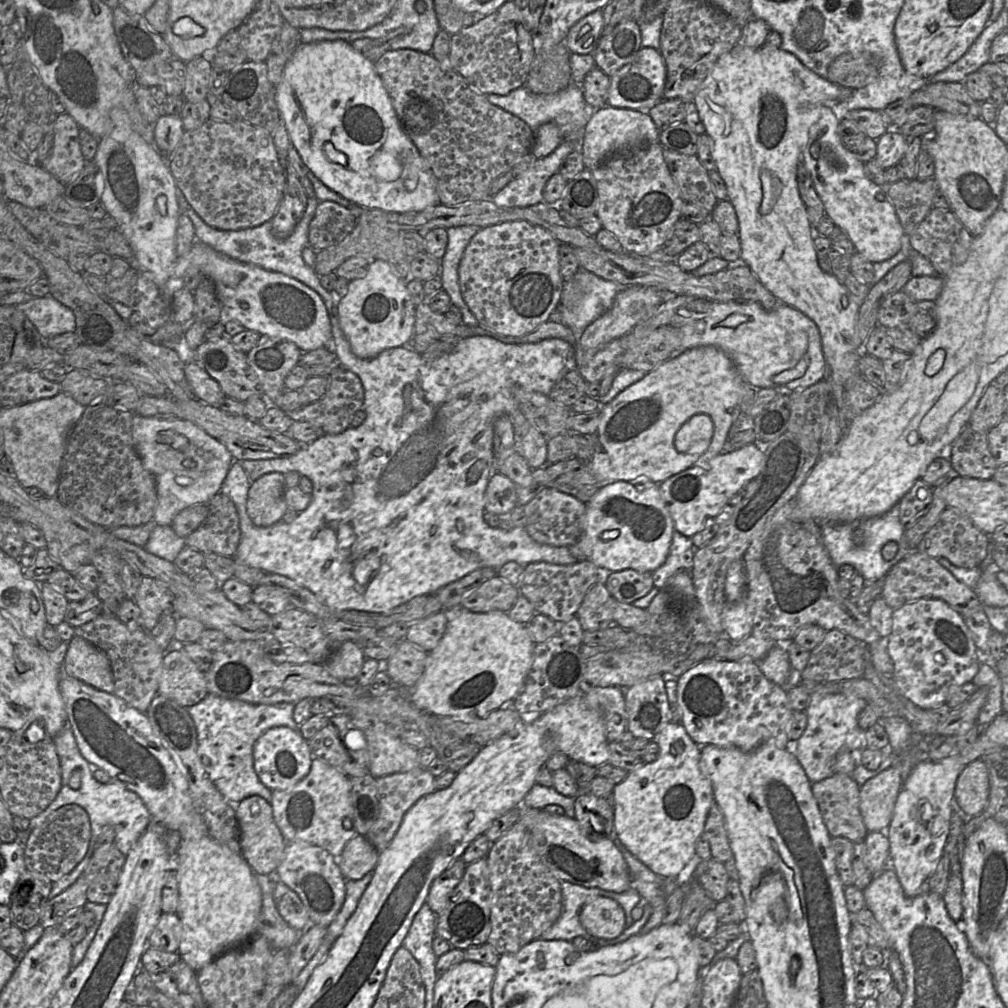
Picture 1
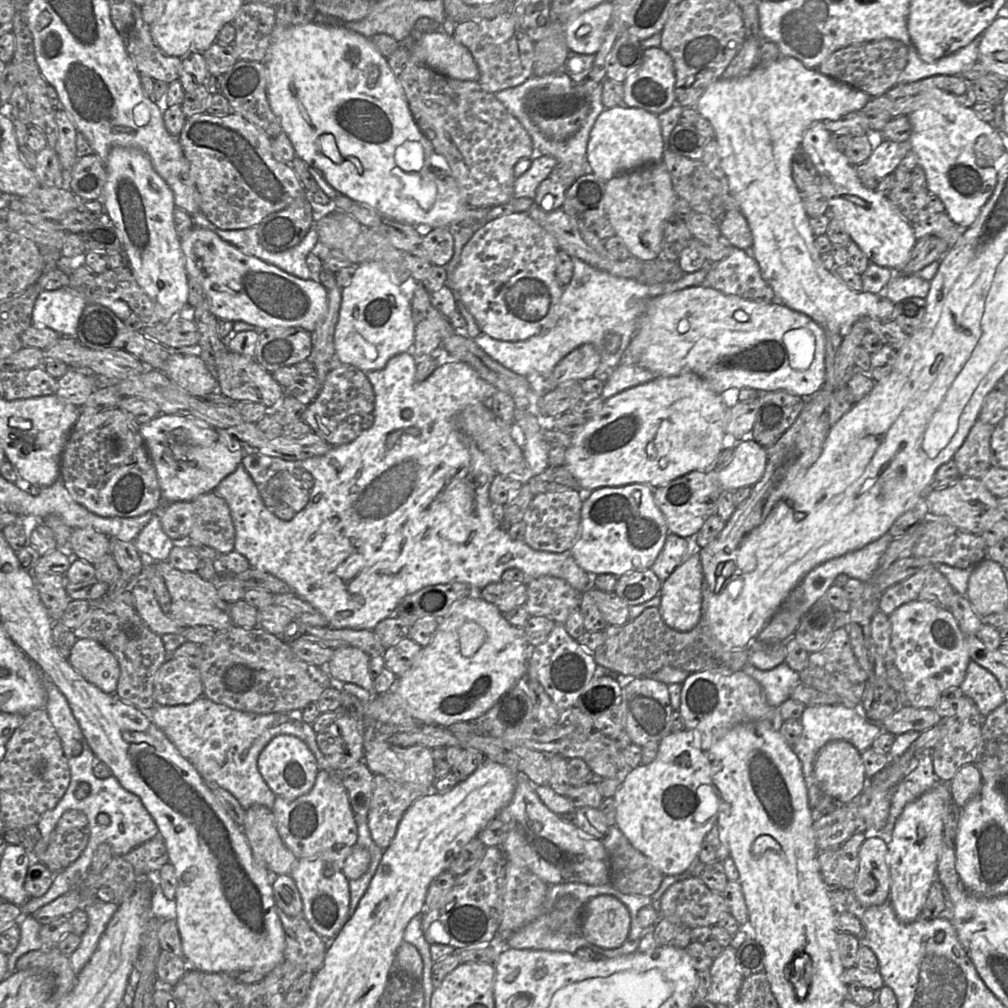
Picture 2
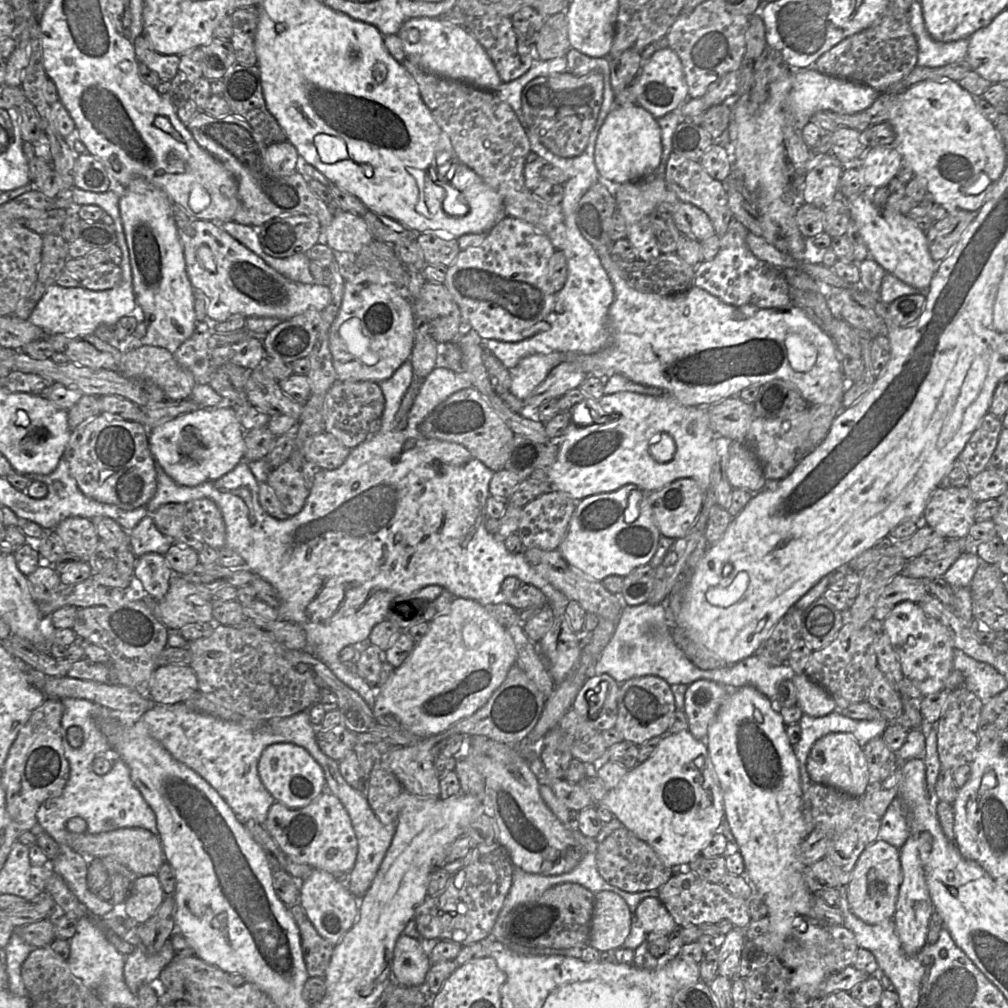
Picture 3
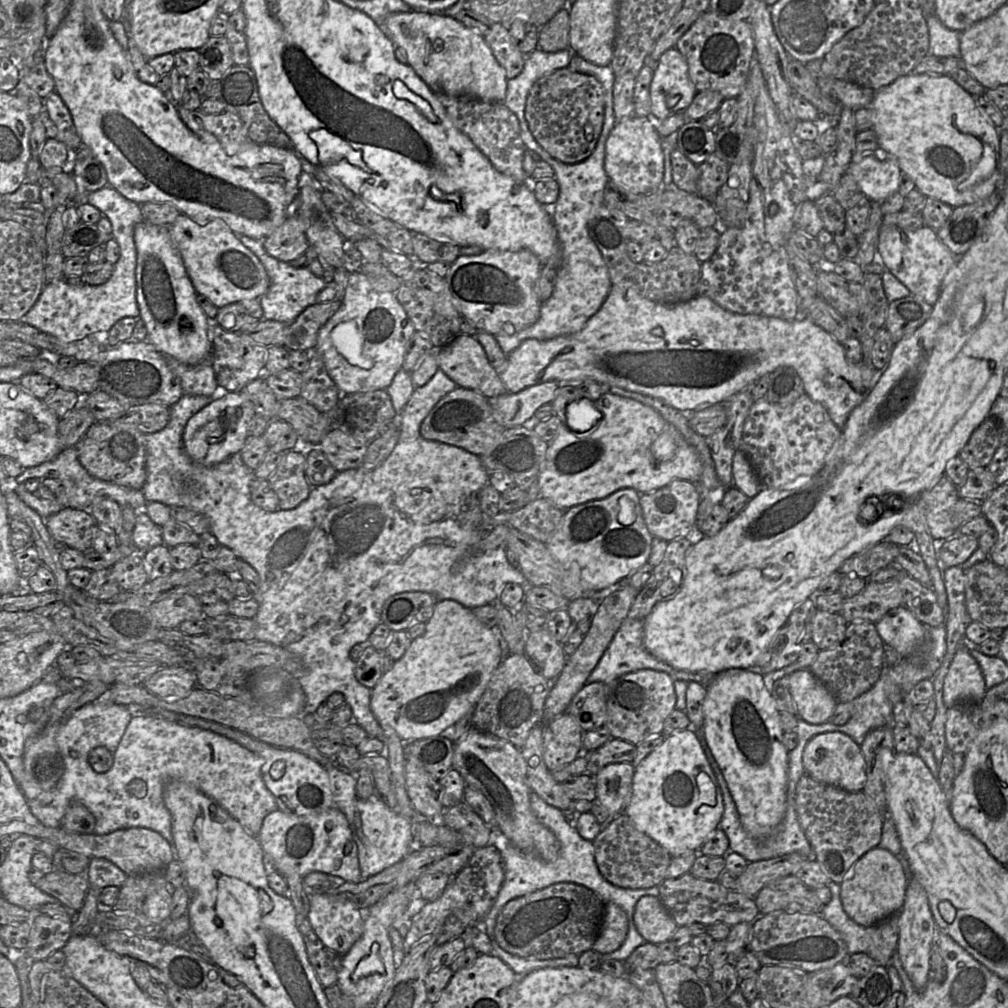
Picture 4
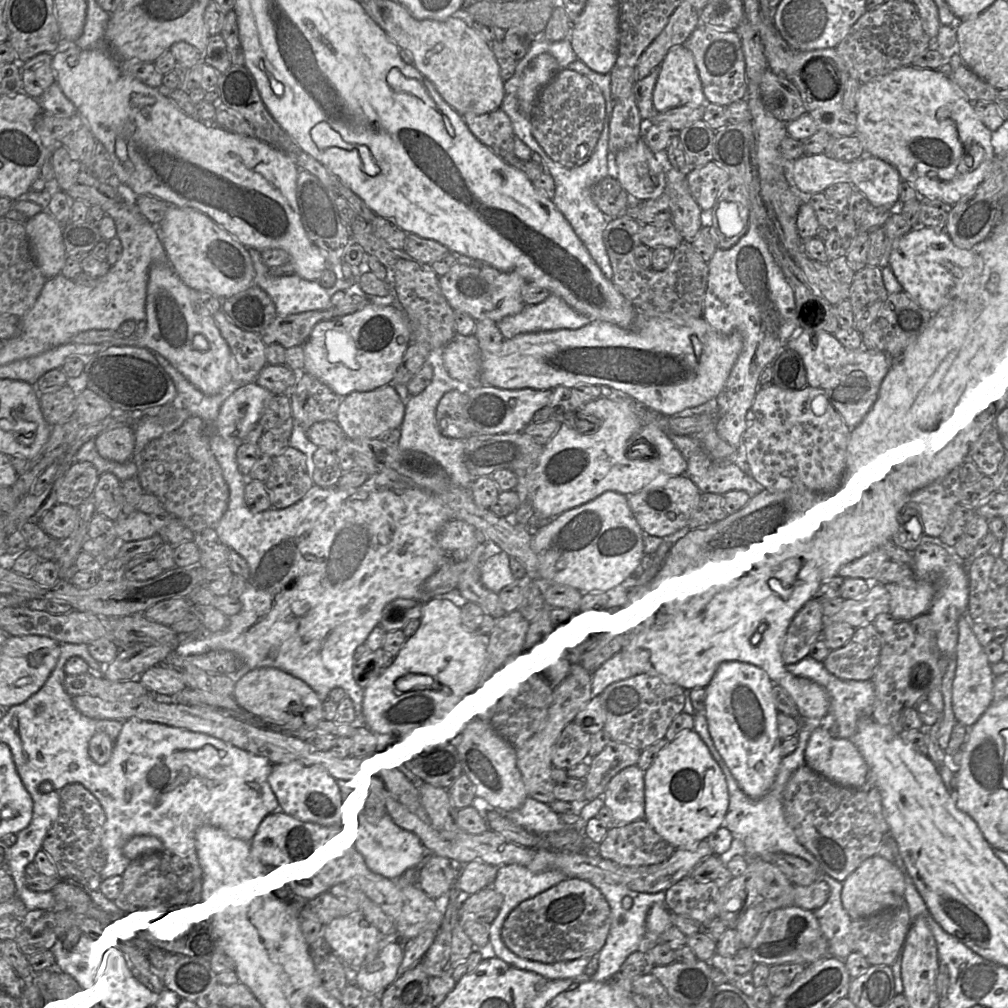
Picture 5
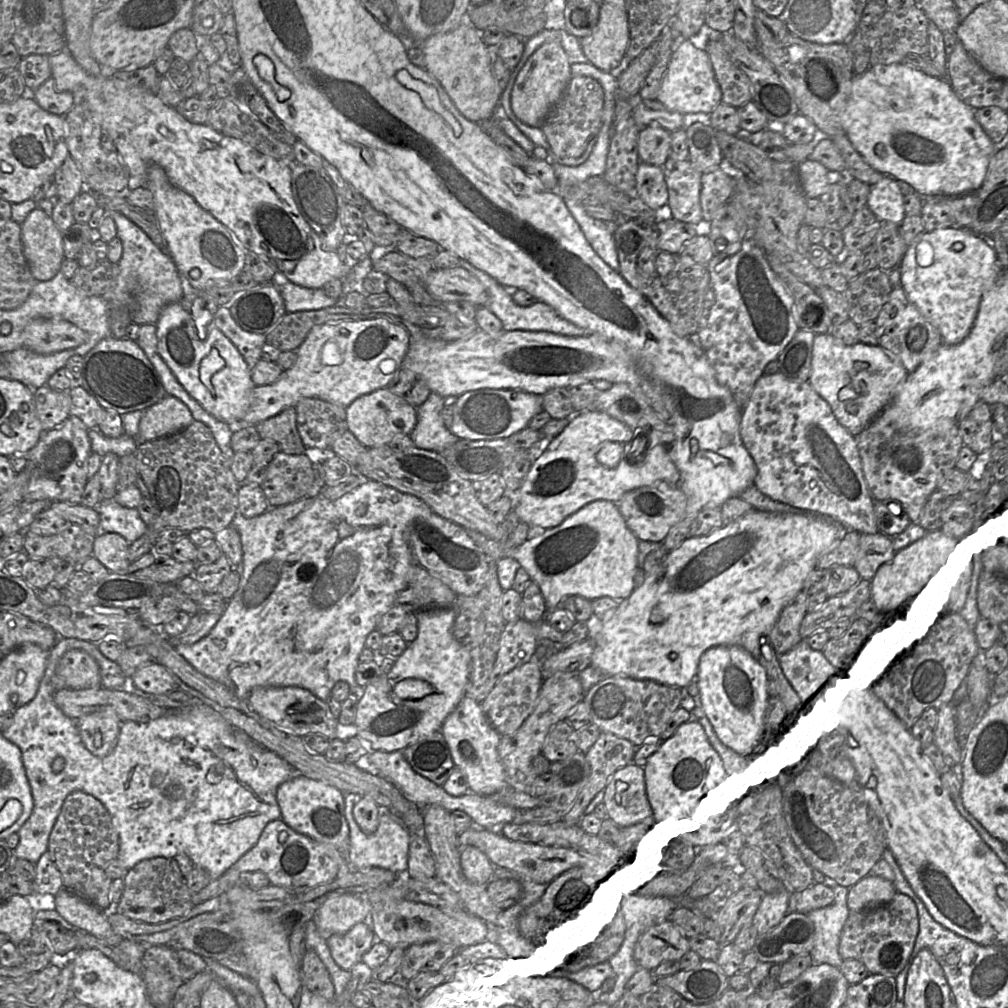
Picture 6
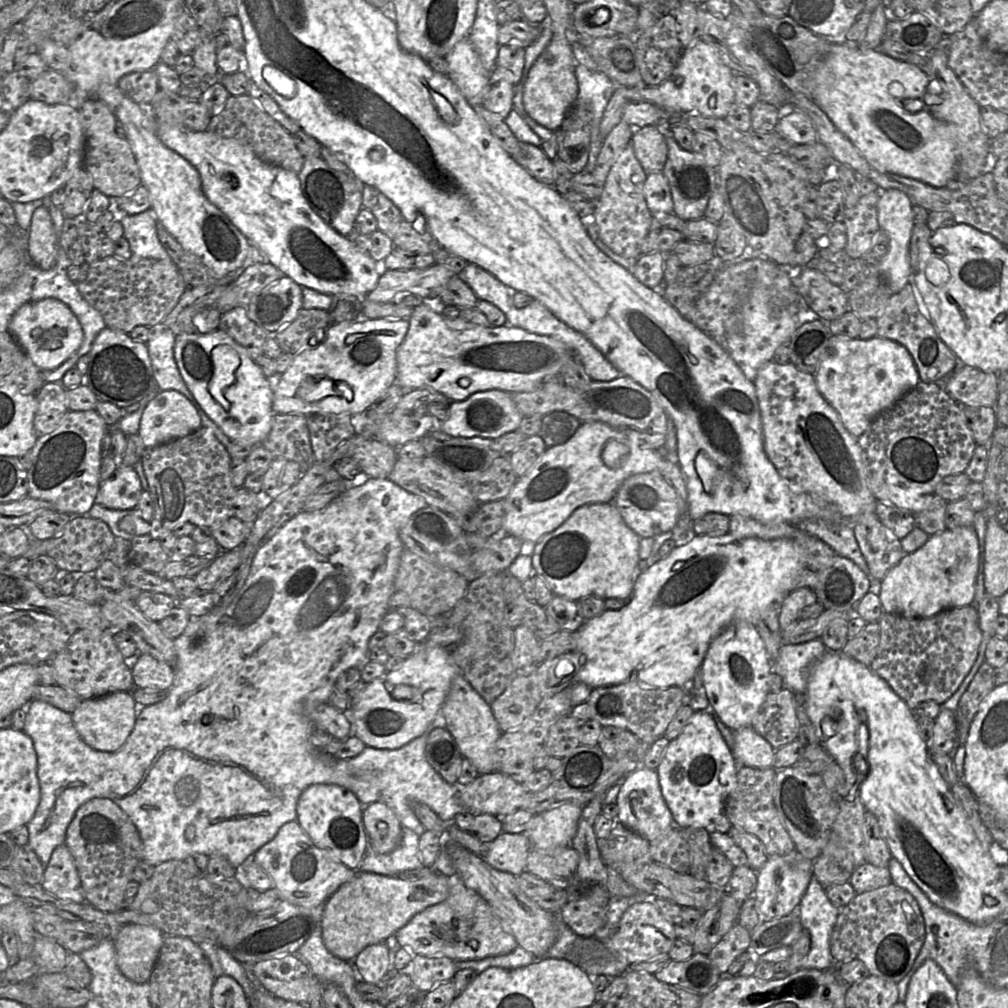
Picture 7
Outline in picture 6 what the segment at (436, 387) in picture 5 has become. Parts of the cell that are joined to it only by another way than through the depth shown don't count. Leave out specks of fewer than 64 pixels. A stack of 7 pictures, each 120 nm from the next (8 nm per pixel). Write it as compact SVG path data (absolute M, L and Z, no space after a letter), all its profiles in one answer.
M431 392L425 402L416 408L417 423L409 435L415 447L441 453L459 440L443 423L441 412L444 406L445 398L435 392Z

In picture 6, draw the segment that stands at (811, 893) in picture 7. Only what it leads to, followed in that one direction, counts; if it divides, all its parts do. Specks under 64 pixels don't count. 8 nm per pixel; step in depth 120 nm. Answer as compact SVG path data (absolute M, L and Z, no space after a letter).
M812 867L812 871L815 881L825 882L834 890L830 904L809 910L814 926L814 945L810 952L812 964L826 963L839 967L843 962L839 953L840 937L850 912L847 905L849 887L840 885L817 868Z

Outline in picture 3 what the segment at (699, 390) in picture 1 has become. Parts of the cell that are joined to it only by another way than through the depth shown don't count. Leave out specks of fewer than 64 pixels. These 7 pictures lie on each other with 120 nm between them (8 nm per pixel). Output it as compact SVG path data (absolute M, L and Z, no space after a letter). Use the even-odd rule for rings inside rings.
M617 392L595 399L595 411L591 411L594 423L579 426L571 422L559 442L555 462L547 469L548 481L552 489L567 493L574 500L603 492L612 492L627 484L635 484L652 492L680 479L696 480L705 492L710 485L711 472L715 460L715 433L710 426L708 409L684 406L669 394L660 396L634 392ZM659 433L670 434L676 444L673 458L666 463L656 461L650 454L650 439Z

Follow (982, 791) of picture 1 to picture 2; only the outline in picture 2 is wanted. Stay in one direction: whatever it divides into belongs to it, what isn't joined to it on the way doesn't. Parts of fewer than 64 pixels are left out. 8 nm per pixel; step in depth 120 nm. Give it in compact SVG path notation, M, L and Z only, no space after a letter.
M974 763L962 766L949 782L949 790L959 808L974 798L982 786L981 773Z

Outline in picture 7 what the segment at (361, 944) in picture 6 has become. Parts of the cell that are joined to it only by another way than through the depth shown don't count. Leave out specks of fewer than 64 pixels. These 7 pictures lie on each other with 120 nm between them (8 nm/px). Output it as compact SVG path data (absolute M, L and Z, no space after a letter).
M385 943L369 945L351 961L351 964L360 979L377 985L390 968L389 949Z

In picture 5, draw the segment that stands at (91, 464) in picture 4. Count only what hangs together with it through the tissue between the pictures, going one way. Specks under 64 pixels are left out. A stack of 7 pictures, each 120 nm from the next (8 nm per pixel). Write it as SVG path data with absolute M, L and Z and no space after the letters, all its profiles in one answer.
M121 426L106 430L95 438L98 453L104 459L124 463L132 459L135 447L133 427Z

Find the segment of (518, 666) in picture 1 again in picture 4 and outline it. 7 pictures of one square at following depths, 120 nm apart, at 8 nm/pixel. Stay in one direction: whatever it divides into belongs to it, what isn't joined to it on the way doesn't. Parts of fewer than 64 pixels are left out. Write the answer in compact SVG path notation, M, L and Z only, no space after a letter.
M451 599L438 600L430 619L426 622L426 631L420 637L411 641L404 655L394 662L393 667L381 678L371 691L370 708L380 726L390 726L404 742L435 737L451 725L455 725L468 711L474 709L484 694L487 685L497 667L505 658L505 653L493 631L482 624L469 609Z

